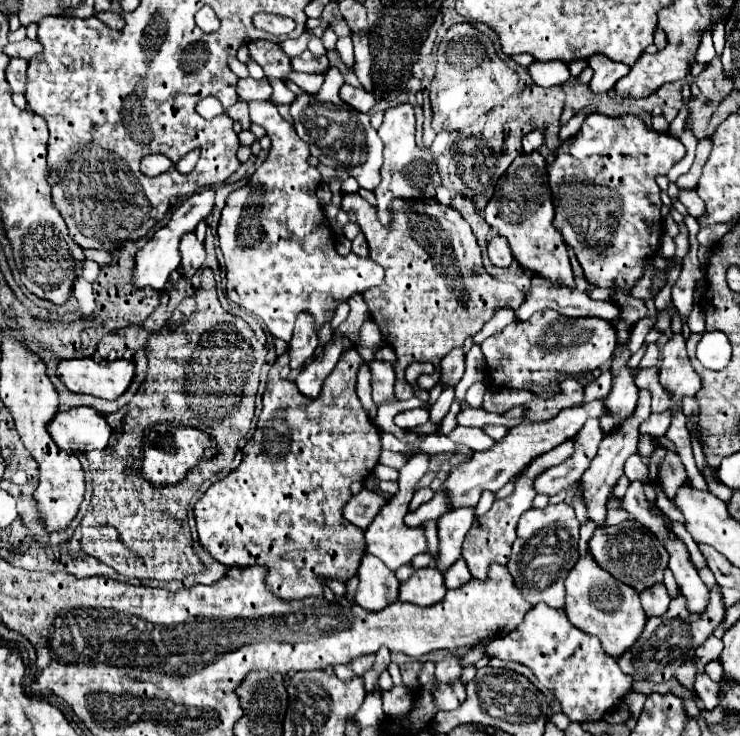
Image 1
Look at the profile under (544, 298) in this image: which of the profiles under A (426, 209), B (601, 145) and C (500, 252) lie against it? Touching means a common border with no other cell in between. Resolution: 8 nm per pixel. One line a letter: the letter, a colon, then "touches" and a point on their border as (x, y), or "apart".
A: touches (522, 301)
B: touches (617, 308)
C: apart

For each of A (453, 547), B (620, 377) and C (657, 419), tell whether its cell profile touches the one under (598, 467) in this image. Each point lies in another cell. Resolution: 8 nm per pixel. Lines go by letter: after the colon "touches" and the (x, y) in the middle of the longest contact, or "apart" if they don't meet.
A: apart
B: touches (628, 416)
C: touches (641, 423)

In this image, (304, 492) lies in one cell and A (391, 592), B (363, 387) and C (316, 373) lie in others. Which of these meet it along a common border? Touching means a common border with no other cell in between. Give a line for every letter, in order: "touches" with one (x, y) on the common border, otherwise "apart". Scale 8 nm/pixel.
A: touches (359, 563)
B: touches (359, 397)
C: touches (324, 380)

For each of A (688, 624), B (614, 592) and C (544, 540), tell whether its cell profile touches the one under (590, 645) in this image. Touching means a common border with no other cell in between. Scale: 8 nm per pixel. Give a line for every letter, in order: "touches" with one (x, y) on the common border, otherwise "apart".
A: touches (621, 671)
B: touches (589, 634)
C: touches (547, 605)

